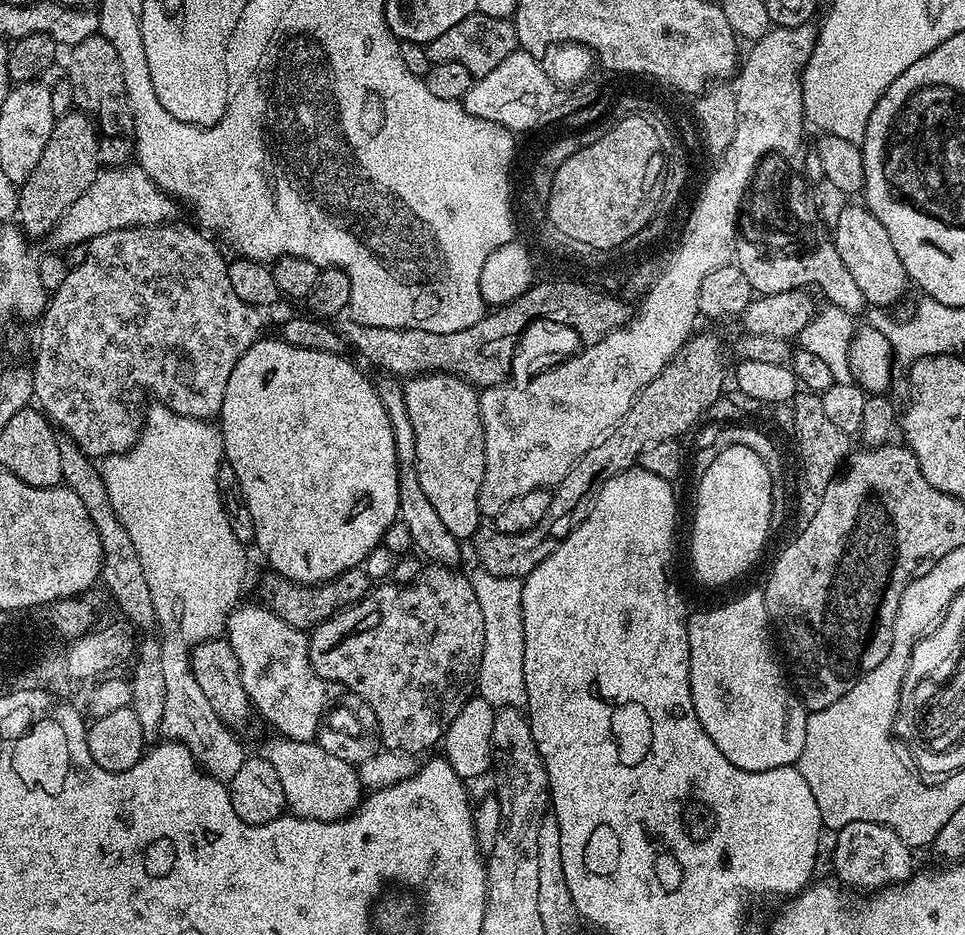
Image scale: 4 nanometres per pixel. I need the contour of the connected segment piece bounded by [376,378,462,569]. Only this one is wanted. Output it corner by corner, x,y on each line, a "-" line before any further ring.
384,378
388,380
379,381
376,384
376,393
382,398
382,406
386,406
386,414
390,418
390,426
394,430
394,450
396,451
396,461
398,462
398,510
399,519
410,530
412,547
418,553
428,559
427,563
432,566
455,569
460,560
461,541
446,530
446,525
442,523
442,518
430,506
430,498
426,498
426,493
422,490
422,482
418,482
418,470
416,469
416,455
414,454
414,430
410,426
410,418
406,410
406,400
401,381
396,378

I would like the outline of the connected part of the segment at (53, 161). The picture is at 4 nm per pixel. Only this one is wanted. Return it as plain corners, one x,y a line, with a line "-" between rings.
73,110
59,117
50,130
50,142
34,166
34,174
19,185
16,197
15,215
20,216
19,227
29,237
44,236
53,231
60,223
65,210
70,207
102,171
102,137
95,120
79,110

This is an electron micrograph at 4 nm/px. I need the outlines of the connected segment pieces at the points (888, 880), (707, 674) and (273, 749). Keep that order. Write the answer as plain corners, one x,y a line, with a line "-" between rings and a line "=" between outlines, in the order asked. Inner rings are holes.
850,822
835,833
836,849
832,852
832,864
836,867
835,879
841,885
857,884
867,890
879,890
885,886
895,886
911,877
913,853
886,826
878,822
=
760,590
688,616
690,690
698,722
734,766
751,772
795,765
806,742
809,713
790,687
785,665
778,652
776,657
771,639
=
276,738
262,750
262,756
270,761
282,782
287,811
303,820
343,820
360,806
362,785
357,765
334,758
318,742
294,742

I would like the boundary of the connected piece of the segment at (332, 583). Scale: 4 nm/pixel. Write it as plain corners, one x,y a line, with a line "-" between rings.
364,566
351,568
338,574
333,580
323,580
320,584
295,584
277,572
265,571
265,576
260,580
260,592
264,595
263,607
271,610
278,618
282,618
282,622
307,633
322,622
326,622
326,618
347,608
353,608
372,591
374,581
368,577
366,569

